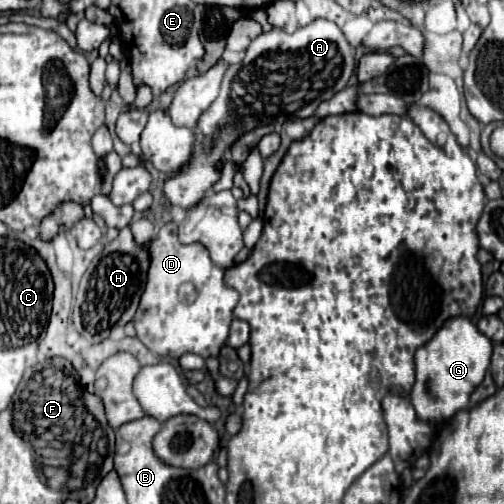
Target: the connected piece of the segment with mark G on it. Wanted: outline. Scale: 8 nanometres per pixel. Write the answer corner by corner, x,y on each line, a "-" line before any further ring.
467,317
447,319
429,343
415,351
417,379
411,389
411,403
417,417
429,423
441,423
461,409
469,409
469,395
483,381
491,361
493,345
477,325

